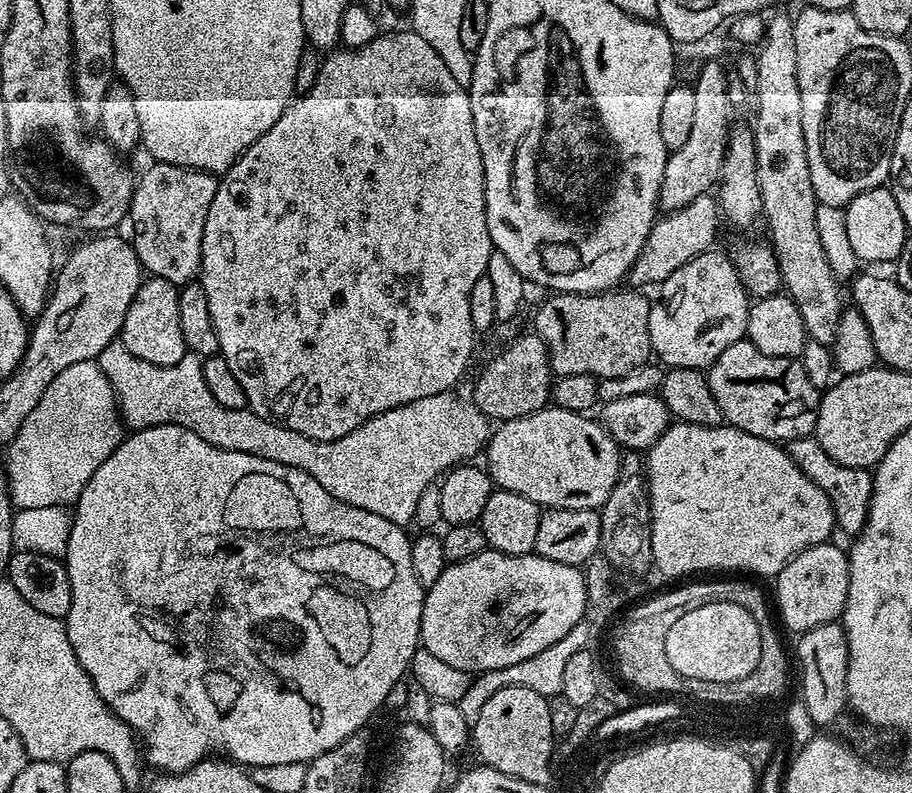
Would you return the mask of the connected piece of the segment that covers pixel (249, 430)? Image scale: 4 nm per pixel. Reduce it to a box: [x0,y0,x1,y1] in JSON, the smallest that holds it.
[94,338,490,526]

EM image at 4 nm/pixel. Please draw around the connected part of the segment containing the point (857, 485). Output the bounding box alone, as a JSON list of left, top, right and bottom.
[786,435,873,538]

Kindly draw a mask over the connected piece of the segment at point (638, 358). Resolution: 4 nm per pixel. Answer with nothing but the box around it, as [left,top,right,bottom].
[535,290,654,380]

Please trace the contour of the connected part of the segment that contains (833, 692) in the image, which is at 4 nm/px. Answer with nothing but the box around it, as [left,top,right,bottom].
[796,622,848,726]

